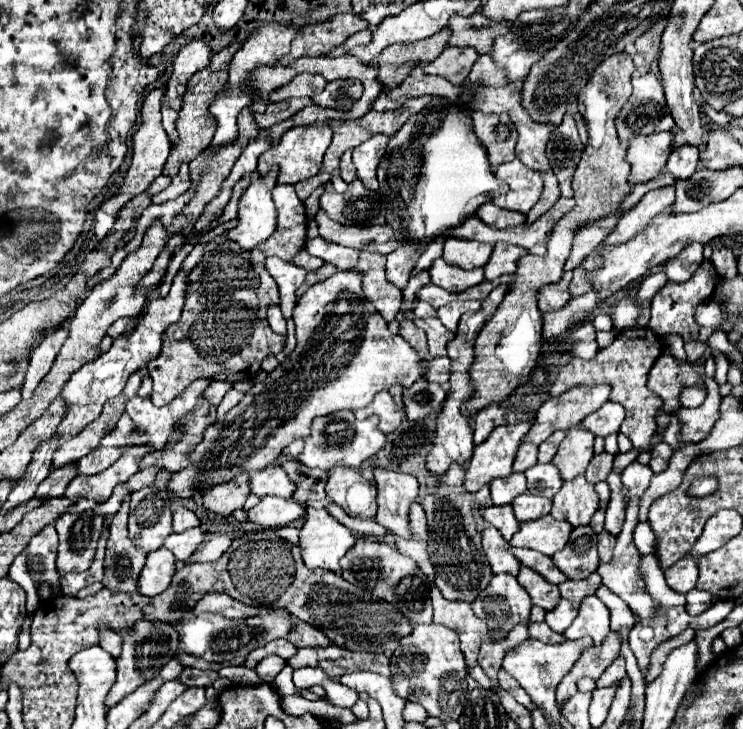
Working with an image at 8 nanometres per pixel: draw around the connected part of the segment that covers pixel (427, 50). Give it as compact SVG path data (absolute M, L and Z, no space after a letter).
M444 28L426 40L418 40L412 44L392 44L384 48L384 52L380 52L376 60L382 90L390 92L390 88L398 88L414 66L436 60L436 56L440 56L440 52L444 50L448 38L450 30Z

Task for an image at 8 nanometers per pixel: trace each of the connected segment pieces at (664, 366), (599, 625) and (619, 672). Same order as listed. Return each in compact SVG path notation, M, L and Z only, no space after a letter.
M662 354L656 364L650 370L648 388L656 392L662 398L662 412L678 412L682 408L680 404L680 392L684 386L698 386L704 388L702 372L696 364L676 360L670 354Z
M586 596L580 604L578 618L572 622L564 636L574 640L588 635L594 640L594 644L600 644L608 632L608 608L596 596Z
M618 656L606 670L604 670L604 674L596 680L596 686L600 688L600 686L610 686L610 684L614 684L616 680L622 680L624 678L624 658L622 656Z

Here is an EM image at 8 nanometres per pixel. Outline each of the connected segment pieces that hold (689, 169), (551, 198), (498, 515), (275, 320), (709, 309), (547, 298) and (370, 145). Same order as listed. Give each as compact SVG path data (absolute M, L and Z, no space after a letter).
M682 146L670 154L662 174L670 174L674 180L684 180L696 172L696 166L698 166L698 150L692 146Z
M546 180L544 182L544 192L542 192L538 204L532 208L532 212L528 212L528 220L536 220L538 216L542 216L548 208L552 208L556 204L558 198L560 198L558 180Z
M506 504L506 506L488 506L488 508L482 508L480 514L482 514L482 518L484 518L486 522L490 522L494 528L498 528L500 534L504 536L504 540L508 540L508 542L510 542L510 538L518 532L518 528L520 528L520 522L516 520L510 504Z
M278 304L268 306L268 324L276 334L286 334L286 320L284 320Z
M710 300L708 304L704 304L696 310L696 322L700 326L710 326L710 328L720 326L724 322L724 312Z
M564 272L562 280L556 282L556 284L550 284L546 288L540 290L540 296L538 296L538 306L540 306L540 312L556 312L560 308L564 308L570 300L570 292L568 292L568 284L572 280L572 272Z
M376 134L370 140L366 140L364 144L360 144L358 148L354 148L354 152L352 152L352 160L356 164L358 178L370 190L378 190L376 168L378 168L378 162L380 162L384 150L386 150L386 142L388 142L388 136Z

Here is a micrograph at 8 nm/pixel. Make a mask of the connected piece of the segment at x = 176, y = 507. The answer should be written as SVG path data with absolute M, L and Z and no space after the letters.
M172 500L172 516L174 516L174 532L198 526L198 516L186 506L182 506L178 500Z

